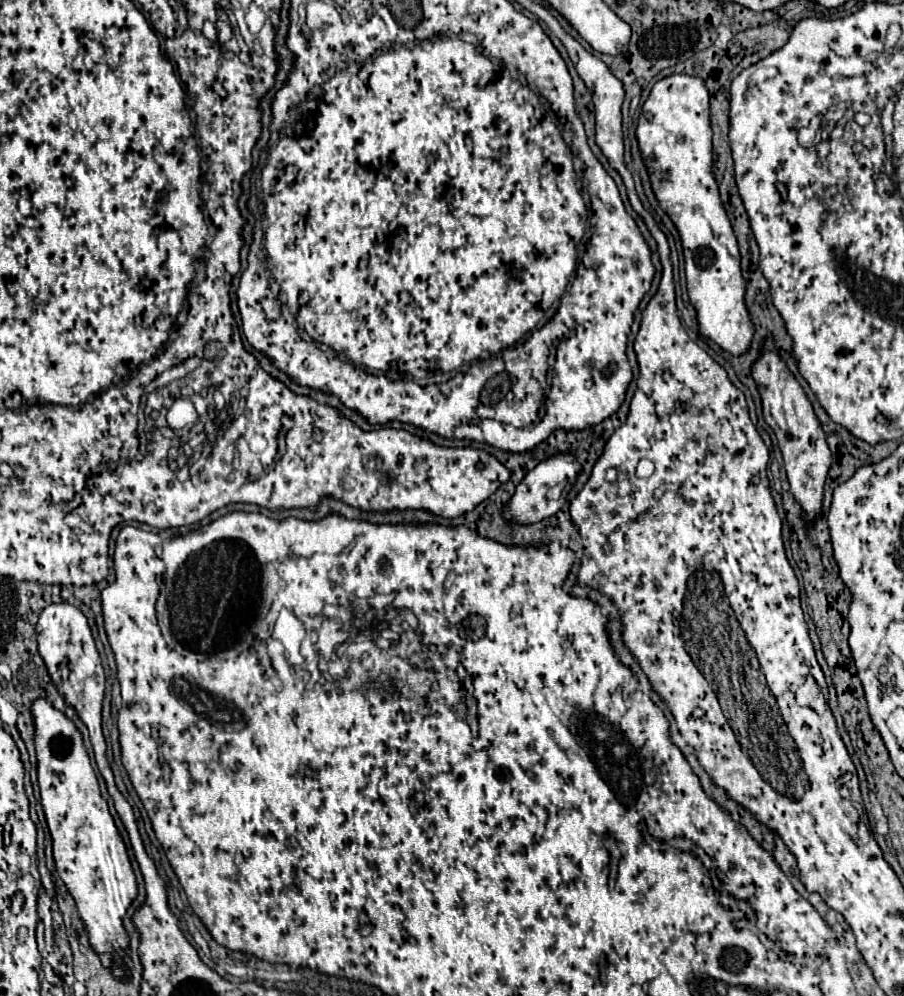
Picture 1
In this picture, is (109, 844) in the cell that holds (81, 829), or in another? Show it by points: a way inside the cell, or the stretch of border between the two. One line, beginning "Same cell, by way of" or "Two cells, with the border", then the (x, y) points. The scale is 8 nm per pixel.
Same cell, by way of (96, 839), (104, 843), (109, 840)

